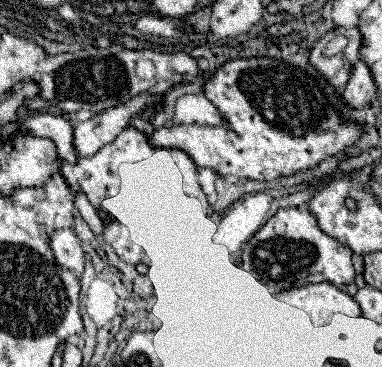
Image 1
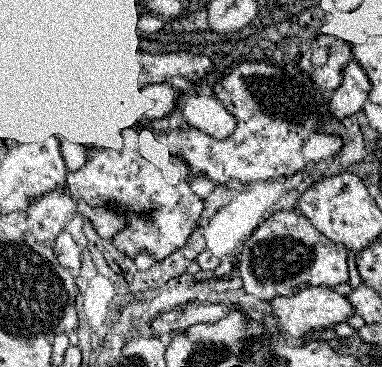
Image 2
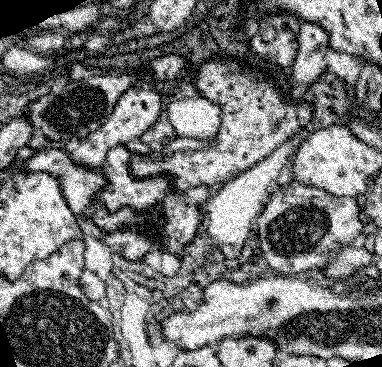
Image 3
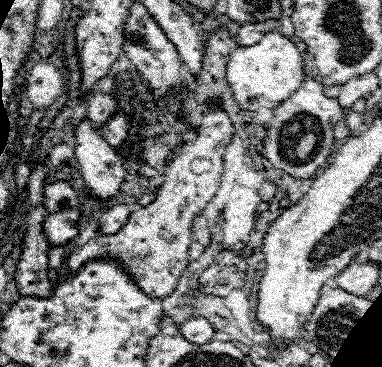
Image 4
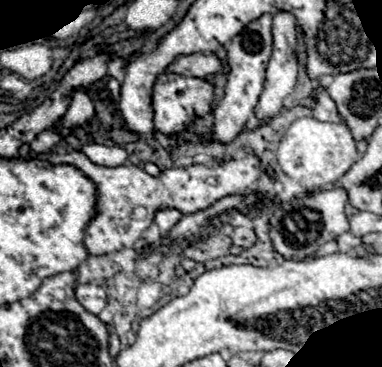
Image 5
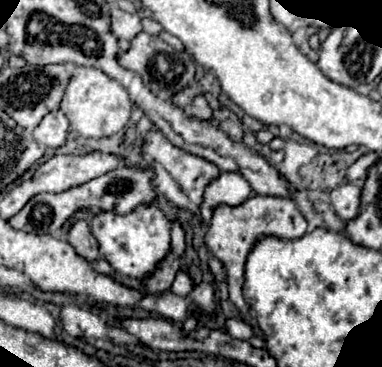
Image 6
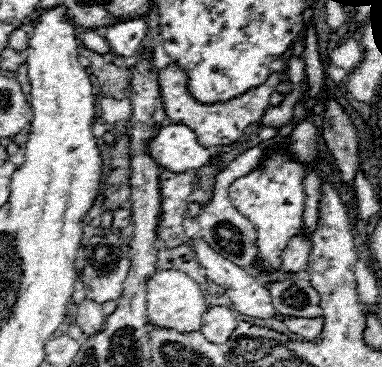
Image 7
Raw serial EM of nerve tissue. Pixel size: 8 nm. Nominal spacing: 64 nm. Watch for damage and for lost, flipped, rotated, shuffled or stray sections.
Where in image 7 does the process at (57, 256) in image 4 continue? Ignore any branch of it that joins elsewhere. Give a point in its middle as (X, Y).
(296, 71)

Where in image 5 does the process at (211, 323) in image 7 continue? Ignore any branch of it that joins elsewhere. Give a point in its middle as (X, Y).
(325, 110)

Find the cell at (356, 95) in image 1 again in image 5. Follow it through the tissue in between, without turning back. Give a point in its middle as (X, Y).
(281, 77)

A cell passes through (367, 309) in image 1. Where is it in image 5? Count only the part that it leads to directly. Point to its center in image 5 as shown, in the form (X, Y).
(362, 223)

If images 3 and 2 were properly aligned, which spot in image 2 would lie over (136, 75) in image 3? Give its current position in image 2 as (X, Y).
(171, 63)

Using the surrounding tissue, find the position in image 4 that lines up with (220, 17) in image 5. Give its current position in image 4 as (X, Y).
(100, 42)

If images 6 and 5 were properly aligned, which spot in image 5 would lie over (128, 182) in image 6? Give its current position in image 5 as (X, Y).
(229, 133)

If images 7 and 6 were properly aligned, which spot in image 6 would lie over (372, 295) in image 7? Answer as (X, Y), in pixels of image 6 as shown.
(3, 283)

